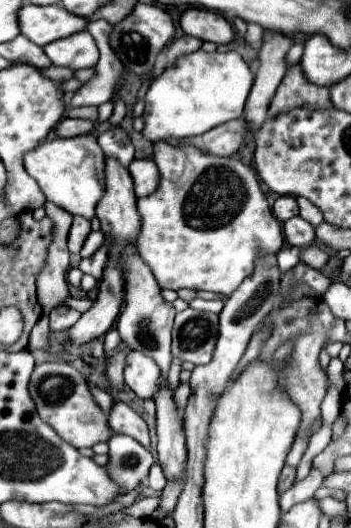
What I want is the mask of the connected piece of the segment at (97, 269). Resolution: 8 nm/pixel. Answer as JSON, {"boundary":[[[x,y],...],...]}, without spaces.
{"boundary":[[[104,244],[92,258],[84,258],[78,268],[80,268],[84,274],[90,274],[90,276],[94,276],[96,280],[100,280],[100,278],[102,278],[102,268],[104,268],[104,264],[106,264],[106,258],[108,258],[108,246]]]}

